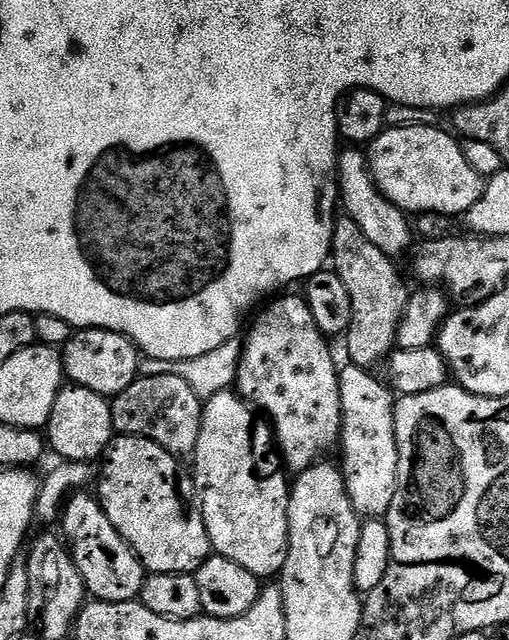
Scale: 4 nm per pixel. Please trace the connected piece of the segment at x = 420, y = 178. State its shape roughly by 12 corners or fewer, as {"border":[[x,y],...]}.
{"border":[[436,125],[385,128],[376,190],[409,215],[468,214],[486,181]]}

